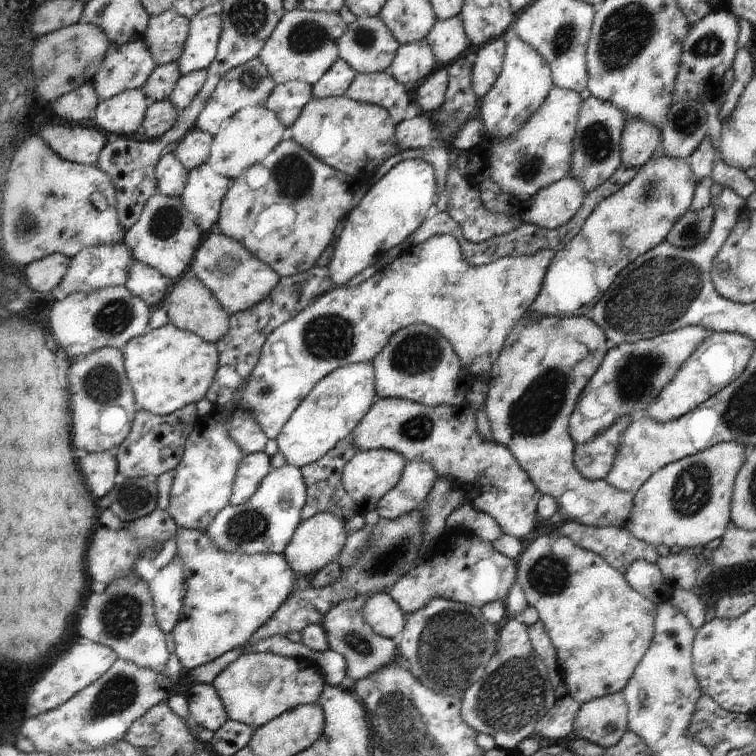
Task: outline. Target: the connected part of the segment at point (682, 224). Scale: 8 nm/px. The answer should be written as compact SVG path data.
M714 204L706 206L702 210L688 210L682 218L674 223L668 233L666 242L680 248L696 246L710 234L714 217Z

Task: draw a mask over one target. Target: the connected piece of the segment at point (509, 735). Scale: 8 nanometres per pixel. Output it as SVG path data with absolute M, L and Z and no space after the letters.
M506 618L499 625L494 656L484 674L460 696L461 719L476 734L494 738L496 748L515 752L516 745L534 732L538 721L550 710L556 697L544 661L532 648L528 628L519 619Z

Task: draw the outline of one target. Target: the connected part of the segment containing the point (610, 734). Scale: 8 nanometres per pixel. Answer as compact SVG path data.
M622 691L580 705L574 718L573 736L609 749L627 731L628 707Z

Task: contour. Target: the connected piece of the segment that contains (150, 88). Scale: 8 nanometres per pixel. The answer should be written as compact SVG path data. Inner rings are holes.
M176 63L158 65L141 89L153 101L166 100L172 94L181 75Z

